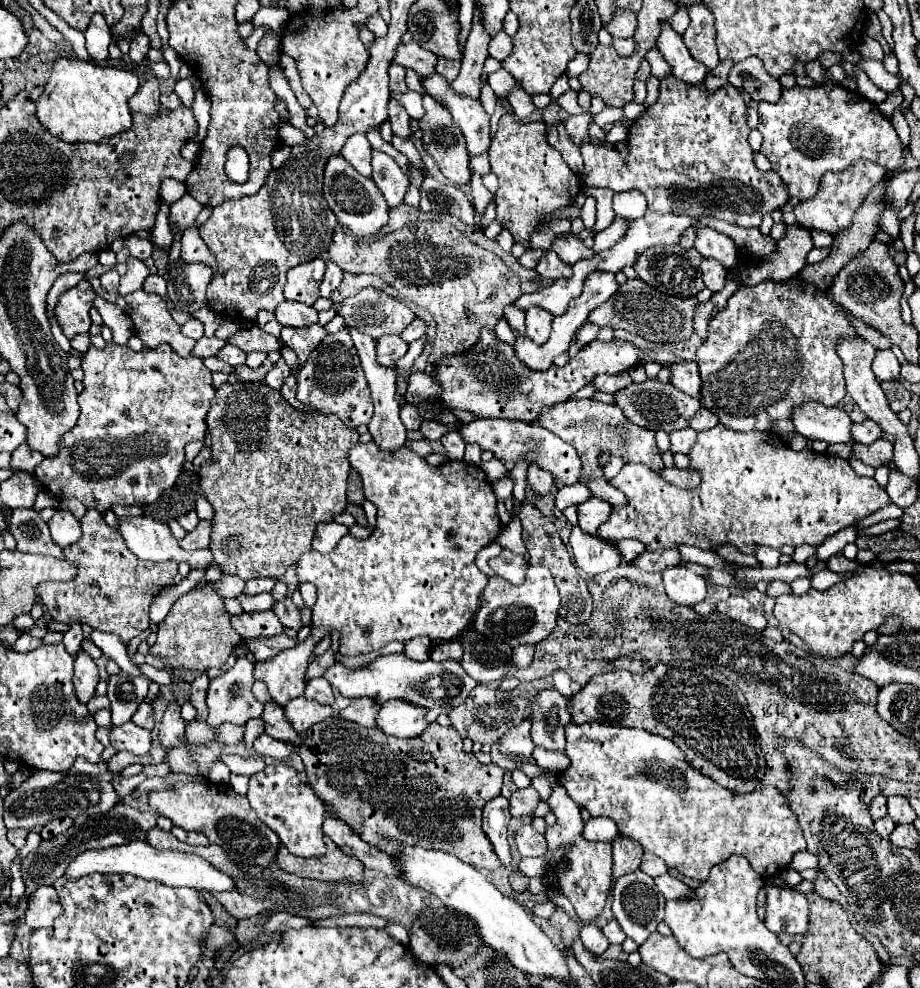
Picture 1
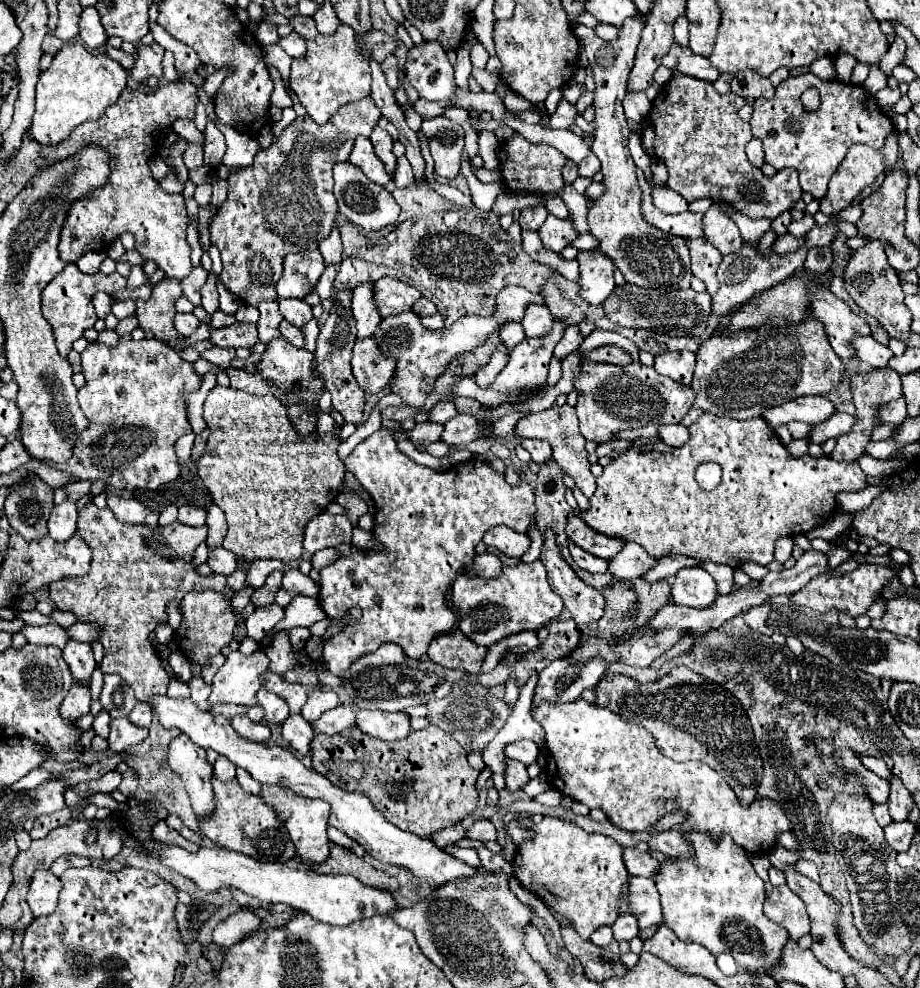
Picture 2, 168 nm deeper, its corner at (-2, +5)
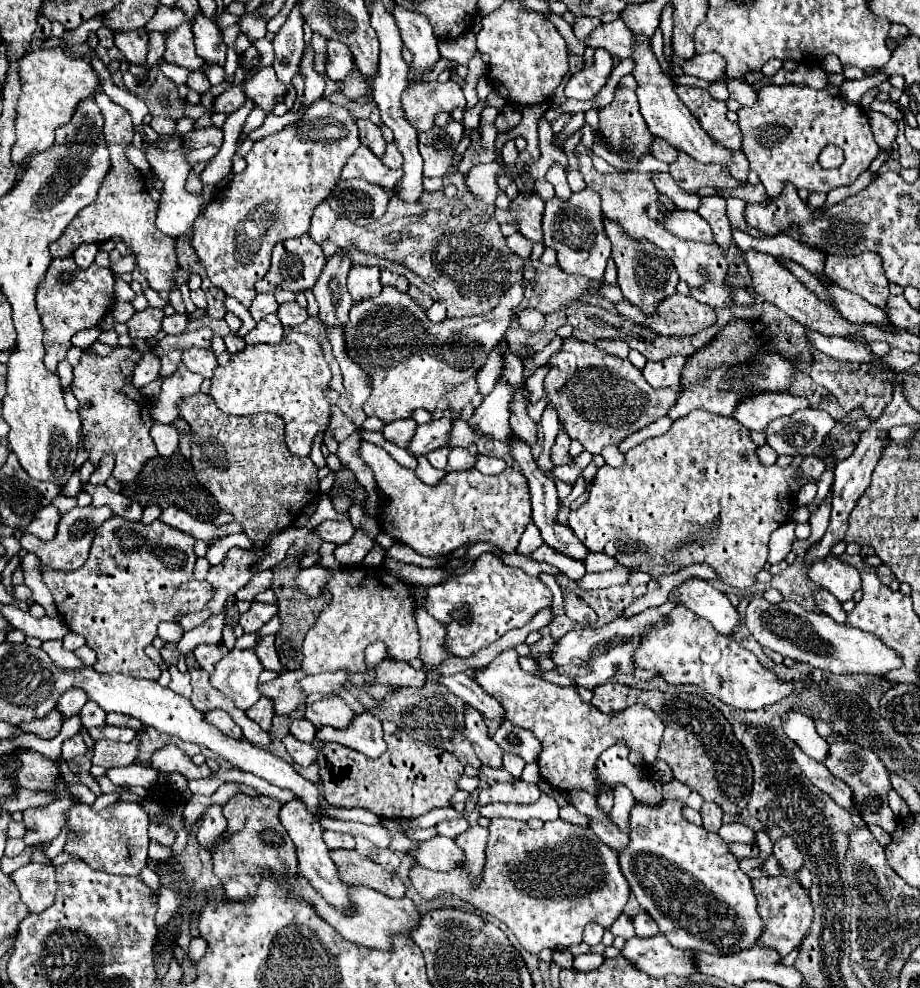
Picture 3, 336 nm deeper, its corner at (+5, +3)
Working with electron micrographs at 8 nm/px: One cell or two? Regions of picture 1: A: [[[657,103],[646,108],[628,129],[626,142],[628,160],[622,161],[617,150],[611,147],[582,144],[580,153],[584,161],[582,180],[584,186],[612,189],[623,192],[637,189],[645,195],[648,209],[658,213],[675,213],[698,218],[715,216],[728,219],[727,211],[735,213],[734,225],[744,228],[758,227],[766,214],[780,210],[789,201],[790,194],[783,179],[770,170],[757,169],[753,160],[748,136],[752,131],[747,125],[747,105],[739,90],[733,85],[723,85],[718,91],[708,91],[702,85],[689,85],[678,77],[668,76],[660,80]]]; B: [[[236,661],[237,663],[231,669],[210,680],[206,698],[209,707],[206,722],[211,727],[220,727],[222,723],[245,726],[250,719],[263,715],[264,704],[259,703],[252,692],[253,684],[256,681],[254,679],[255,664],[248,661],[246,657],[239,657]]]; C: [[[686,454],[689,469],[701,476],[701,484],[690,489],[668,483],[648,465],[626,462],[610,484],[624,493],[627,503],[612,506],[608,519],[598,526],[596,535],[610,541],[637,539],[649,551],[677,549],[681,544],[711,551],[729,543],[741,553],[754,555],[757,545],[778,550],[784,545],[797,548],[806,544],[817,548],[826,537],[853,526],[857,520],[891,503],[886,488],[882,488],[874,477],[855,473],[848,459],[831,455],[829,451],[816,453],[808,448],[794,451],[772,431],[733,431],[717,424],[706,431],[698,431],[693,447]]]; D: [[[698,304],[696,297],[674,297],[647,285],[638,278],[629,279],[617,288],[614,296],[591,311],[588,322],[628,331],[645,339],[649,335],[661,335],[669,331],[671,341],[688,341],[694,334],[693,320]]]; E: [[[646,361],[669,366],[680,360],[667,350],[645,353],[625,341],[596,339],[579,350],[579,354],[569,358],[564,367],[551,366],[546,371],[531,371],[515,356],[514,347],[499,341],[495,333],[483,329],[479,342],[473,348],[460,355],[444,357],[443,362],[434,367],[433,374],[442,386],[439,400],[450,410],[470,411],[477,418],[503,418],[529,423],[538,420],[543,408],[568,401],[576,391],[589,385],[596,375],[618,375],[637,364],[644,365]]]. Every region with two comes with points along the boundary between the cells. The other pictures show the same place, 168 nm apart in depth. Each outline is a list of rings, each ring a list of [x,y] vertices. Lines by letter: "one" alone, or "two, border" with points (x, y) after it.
A: one
B: one
C: one
D: one
E: one

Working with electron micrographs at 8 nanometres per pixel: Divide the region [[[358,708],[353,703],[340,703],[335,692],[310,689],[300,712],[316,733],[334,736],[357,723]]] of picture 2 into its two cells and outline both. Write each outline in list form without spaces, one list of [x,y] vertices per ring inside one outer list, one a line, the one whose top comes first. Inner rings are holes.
[[[320,688],[310,689],[300,714],[303,715],[304,720],[313,725],[324,712],[328,712],[339,704],[340,700],[335,692]]]
[[[340,703],[337,707],[324,712],[312,725],[316,733],[334,736],[338,732],[353,727],[357,723],[358,708],[353,703]]]

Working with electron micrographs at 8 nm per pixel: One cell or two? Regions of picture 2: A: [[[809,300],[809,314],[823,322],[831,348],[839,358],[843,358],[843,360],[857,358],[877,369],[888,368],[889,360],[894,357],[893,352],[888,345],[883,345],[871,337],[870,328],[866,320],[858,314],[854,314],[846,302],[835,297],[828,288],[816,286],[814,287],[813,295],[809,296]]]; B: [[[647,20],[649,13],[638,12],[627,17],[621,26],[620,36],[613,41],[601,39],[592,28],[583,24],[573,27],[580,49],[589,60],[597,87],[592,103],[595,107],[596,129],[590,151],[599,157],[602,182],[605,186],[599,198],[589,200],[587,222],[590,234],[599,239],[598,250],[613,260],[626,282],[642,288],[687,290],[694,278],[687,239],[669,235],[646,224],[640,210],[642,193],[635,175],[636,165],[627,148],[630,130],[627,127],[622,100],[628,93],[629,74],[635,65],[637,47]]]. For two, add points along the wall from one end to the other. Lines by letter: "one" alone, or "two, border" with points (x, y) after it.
A: two, border (870, 336), (857, 336), (851, 342), (856, 357)
B: one

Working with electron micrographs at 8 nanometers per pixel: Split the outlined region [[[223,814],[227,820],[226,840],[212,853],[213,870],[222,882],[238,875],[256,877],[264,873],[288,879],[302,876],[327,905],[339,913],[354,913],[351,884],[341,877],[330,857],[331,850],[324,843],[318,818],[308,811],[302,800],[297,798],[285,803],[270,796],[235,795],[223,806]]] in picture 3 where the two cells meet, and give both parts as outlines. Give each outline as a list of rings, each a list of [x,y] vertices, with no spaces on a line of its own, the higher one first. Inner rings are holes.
[[[235,795],[223,806],[227,820],[226,840],[212,853],[213,870],[222,882],[238,875],[256,877],[264,873],[288,879],[301,876],[295,844],[280,823],[279,812],[284,803],[270,796]]]
[[[297,798],[291,802],[284,803],[279,812],[280,823],[288,831],[292,842],[295,844],[298,868],[300,875],[306,878],[307,883],[310,883],[311,889],[327,902],[327,905],[333,906],[339,910],[339,913],[350,915],[355,911],[353,902],[351,884],[345,882],[341,877],[334,859],[330,857],[331,850],[323,840],[323,829],[318,823],[318,818],[308,811],[306,804]]]

